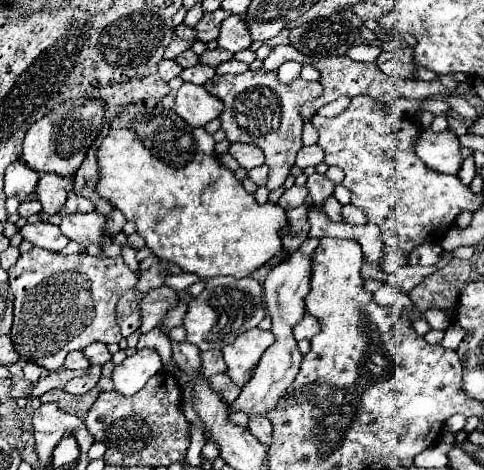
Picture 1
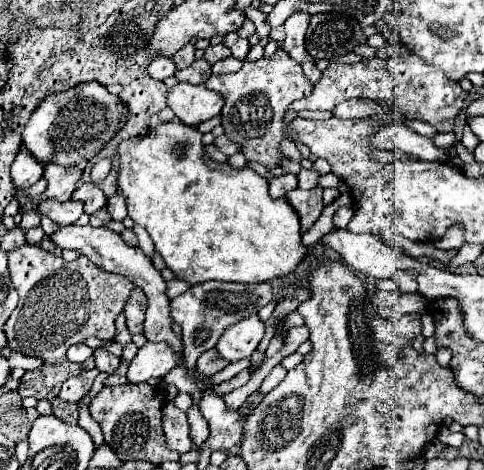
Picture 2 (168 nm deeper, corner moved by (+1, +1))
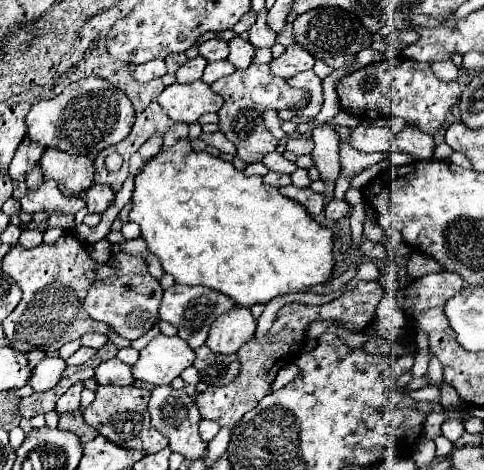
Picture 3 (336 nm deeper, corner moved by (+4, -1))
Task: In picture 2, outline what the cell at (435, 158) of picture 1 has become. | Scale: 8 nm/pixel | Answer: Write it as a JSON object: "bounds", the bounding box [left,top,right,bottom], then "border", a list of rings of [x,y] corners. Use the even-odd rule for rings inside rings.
{"bounds":[370,123,446,161],"border":[[[388,123],[380,127],[378,133],[370,137],[370,145],[374,149],[402,149],[410,155],[416,155],[422,161],[446,161],[440,147],[432,143],[430,137],[422,137],[404,123]]]}

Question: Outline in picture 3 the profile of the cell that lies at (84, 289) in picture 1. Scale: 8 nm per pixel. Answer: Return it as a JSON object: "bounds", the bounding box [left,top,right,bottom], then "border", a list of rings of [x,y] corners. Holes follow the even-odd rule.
{"bounds":[3,233,117,353],"border":[[[65,233],[55,245],[41,243],[35,249],[25,249],[21,245],[11,247],[3,257],[3,271],[11,275],[23,291],[21,303],[3,321],[5,337],[15,351],[29,353],[39,349],[45,353],[57,353],[67,341],[79,339],[85,333],[109,335],[113,331],[111,325],[95,321],[83,311],[83,299],[93,285],[93,281],[85,277],[87,271],[95,271],[97,281],[115,281],[117,269],[109,263],[95,263],[87,247],[73,233]]]}

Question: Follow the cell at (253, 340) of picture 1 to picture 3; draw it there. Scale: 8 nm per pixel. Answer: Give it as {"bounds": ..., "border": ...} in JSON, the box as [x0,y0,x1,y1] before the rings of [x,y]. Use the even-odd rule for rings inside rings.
{"bounds":[207,309,255,355],"border":[[[231,309],[209,329],[207,347],[213,353],[231,355],[237,353],[247,341],[251,341],[251,335],[255,333],[255,317],[249,309]]]}

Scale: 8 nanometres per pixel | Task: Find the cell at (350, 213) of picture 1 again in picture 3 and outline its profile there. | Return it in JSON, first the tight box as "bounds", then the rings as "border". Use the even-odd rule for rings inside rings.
{"bounds":[325,201,351,221],"border":[[[331,201],[327,207],[325,207],[325,217],[331,219],[331,221],[341,221],[349,215],[351,211],[351,205],[347,201]]]}

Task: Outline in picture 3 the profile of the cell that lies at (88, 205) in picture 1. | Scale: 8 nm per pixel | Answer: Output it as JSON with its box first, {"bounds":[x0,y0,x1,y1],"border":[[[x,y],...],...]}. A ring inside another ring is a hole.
{"bounds":[79,183,113,213],"border":[[[95,183],[95,185],[91,185],[89,189],[81,191],[79,197],[85,197],[89,213],[103,213],[105,207],[113,201],[113,191],[111,191],[109,185],[99,185],[99,183]]]}

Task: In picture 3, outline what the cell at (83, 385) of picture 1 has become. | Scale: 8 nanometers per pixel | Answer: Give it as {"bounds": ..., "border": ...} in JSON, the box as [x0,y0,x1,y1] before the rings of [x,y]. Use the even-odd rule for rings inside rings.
{"bounds":[57,383,83,413],"border":[[[75,383],[59,401],[57,401],[57,411],[65,413],[65,411],[75,411],[79,409],[79,393],[83,391],[83,383]]]}

